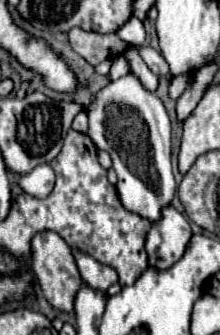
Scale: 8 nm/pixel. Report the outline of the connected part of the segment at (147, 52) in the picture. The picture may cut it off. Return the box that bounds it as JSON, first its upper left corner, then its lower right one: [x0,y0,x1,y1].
[139,46,171,82]

